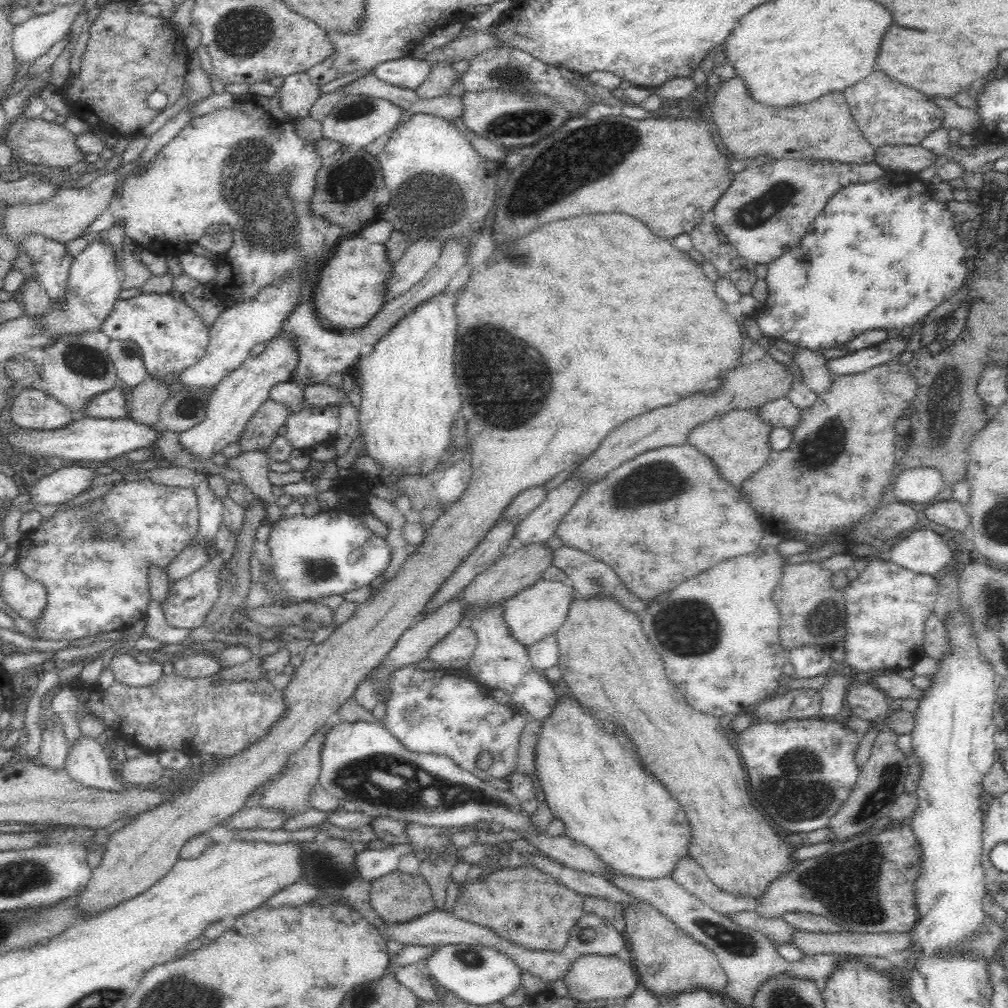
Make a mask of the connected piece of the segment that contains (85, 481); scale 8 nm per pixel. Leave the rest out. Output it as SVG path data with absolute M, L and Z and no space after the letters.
M64 463L59 470L55 470L50 476L40 478L31 486L31 502L23 509L30 508L30 504L54 504L58 505L74 498L80 492L87 490L92 481L97 477L95 470L86 466L76 466Z

